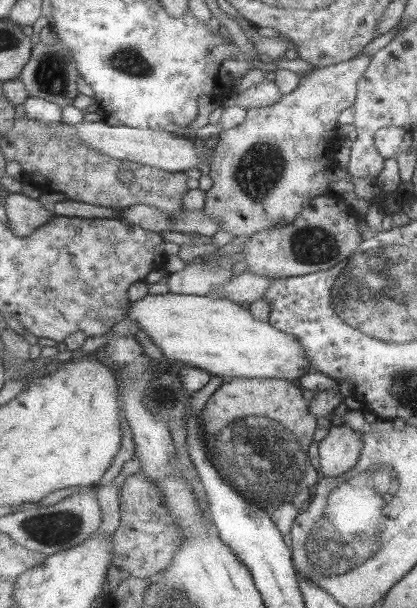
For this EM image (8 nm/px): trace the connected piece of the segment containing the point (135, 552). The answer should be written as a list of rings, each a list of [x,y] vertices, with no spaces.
[[[143,470],[127,478],[121,492],[122,522],[115,532],[115,552],[110,567],[113,592],[128,578],[152,578],[166,573],[177,559],[177,550],[183,546],[183,528],[174,520],[172,510],[166,504],[165,494]]]

